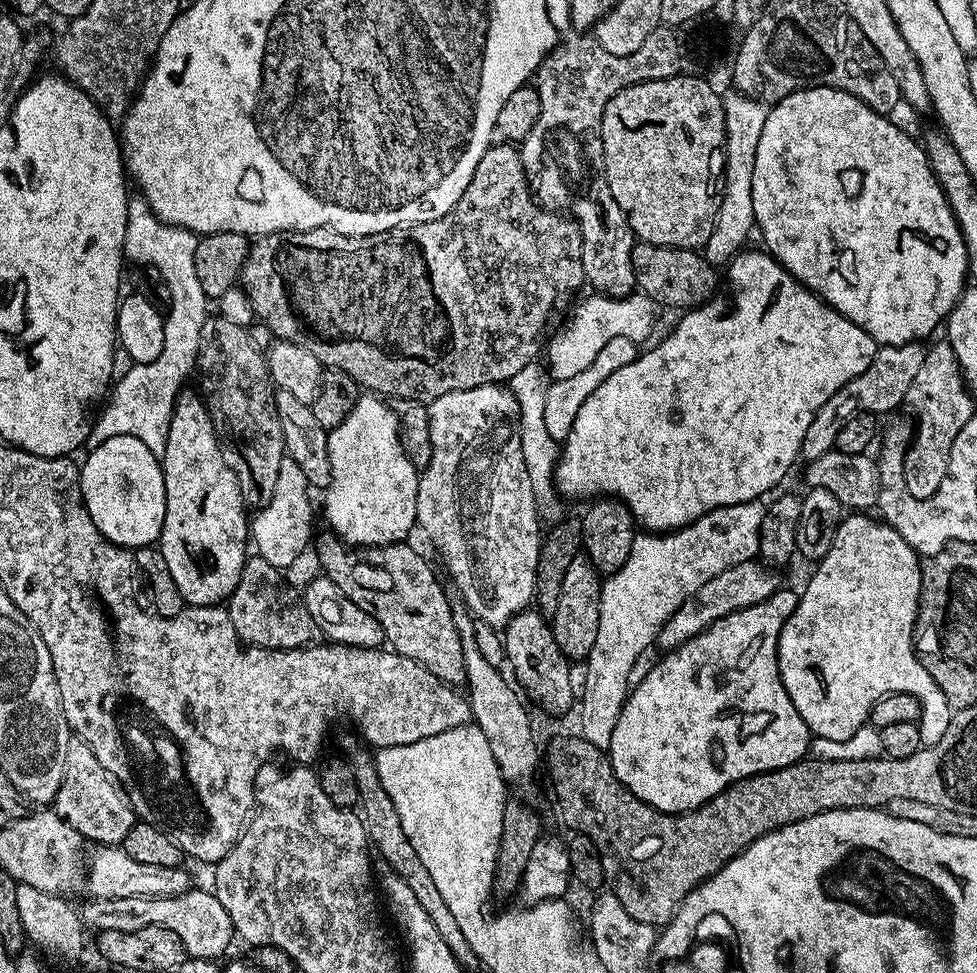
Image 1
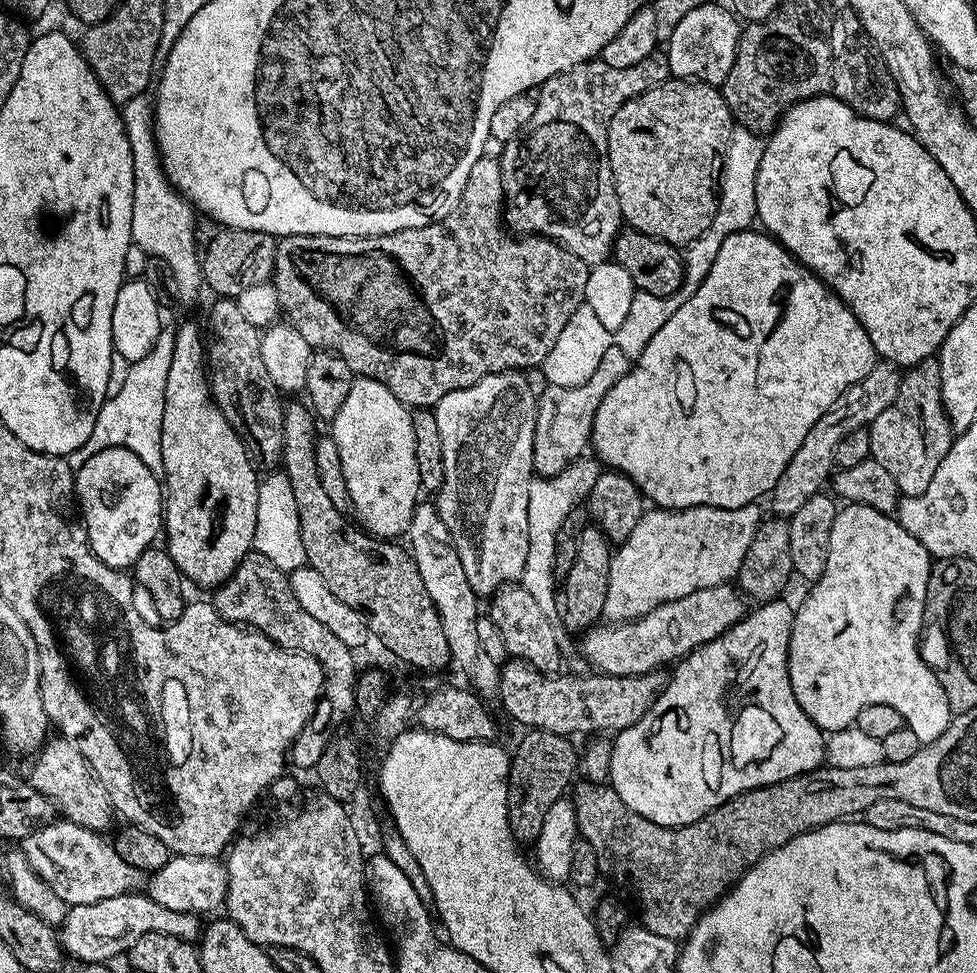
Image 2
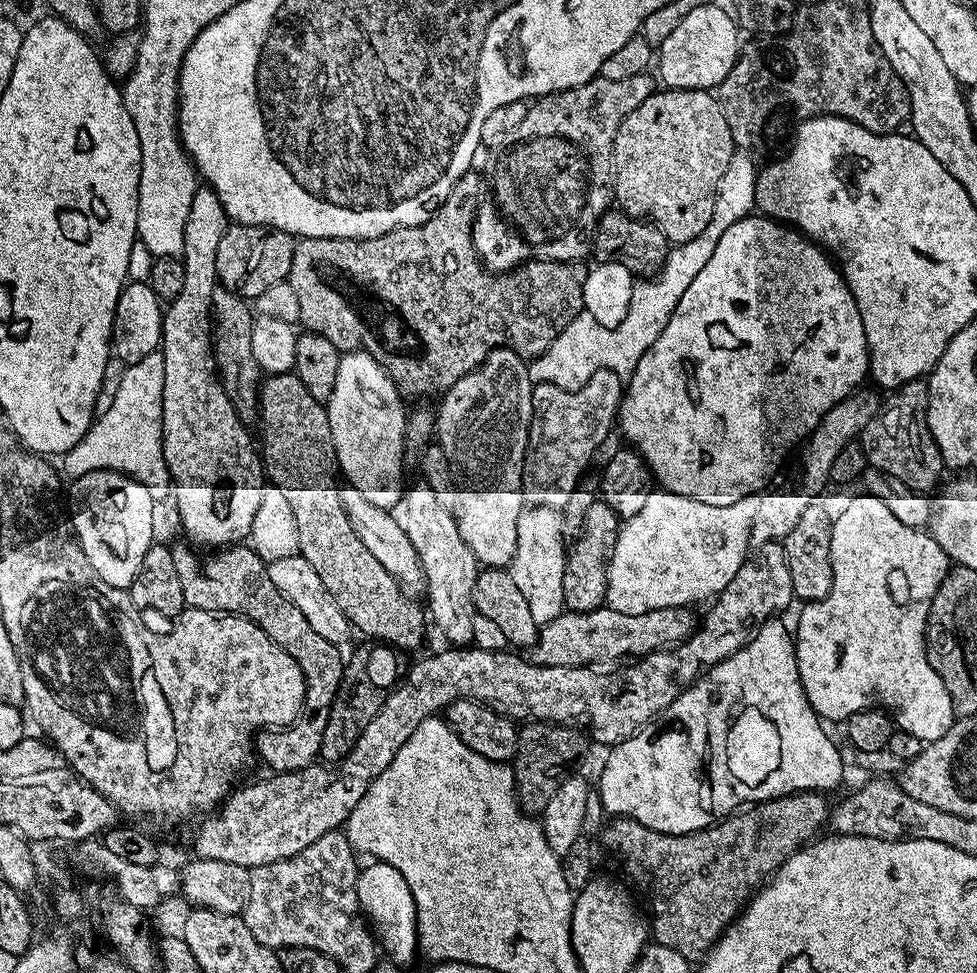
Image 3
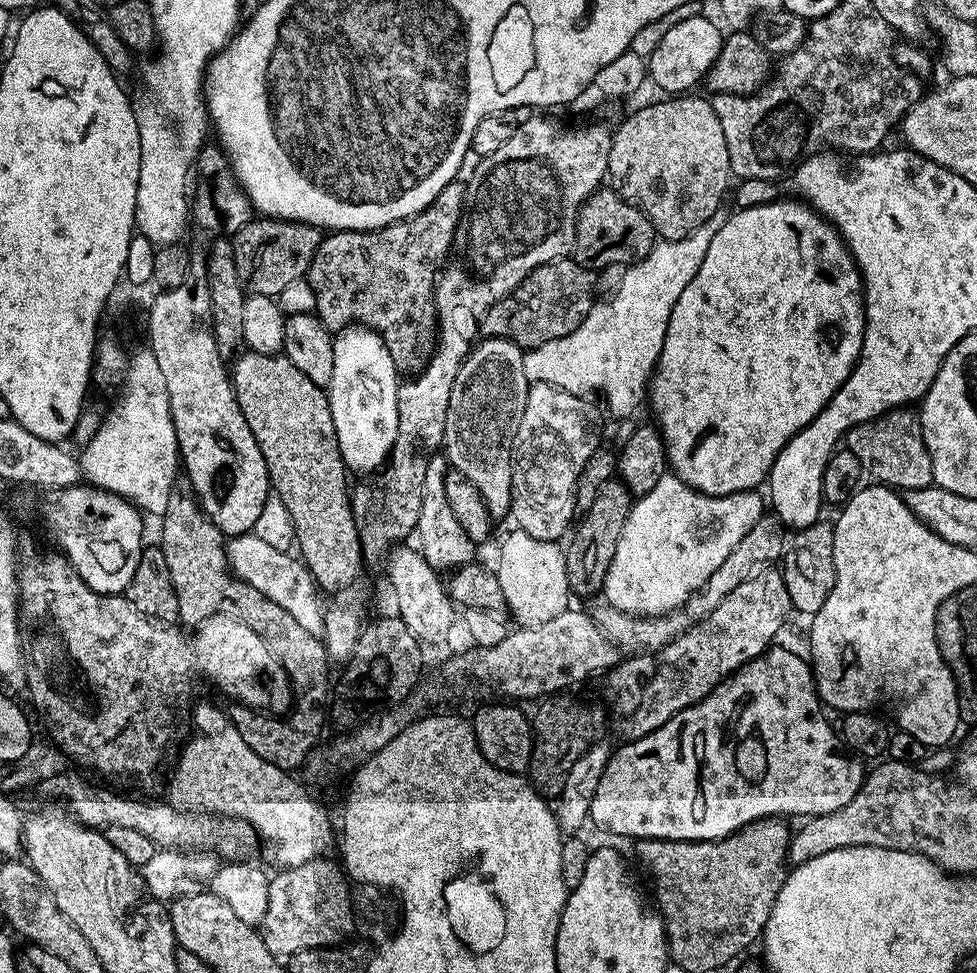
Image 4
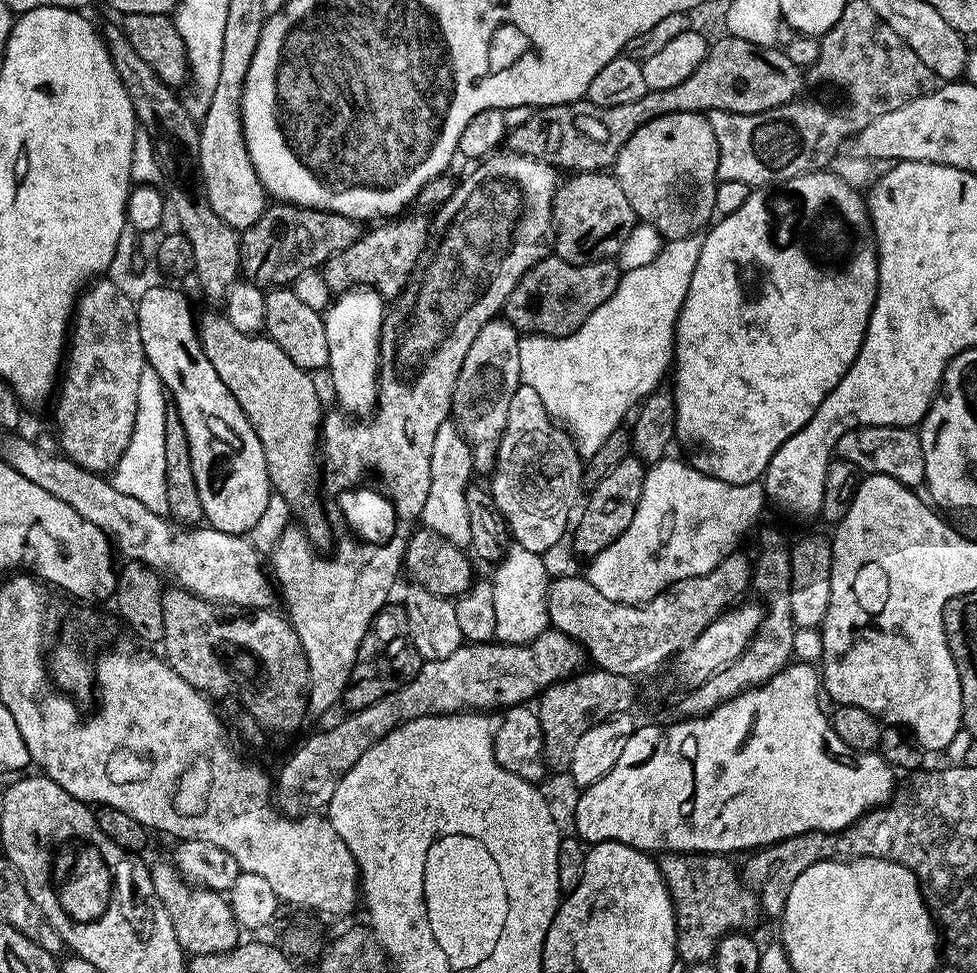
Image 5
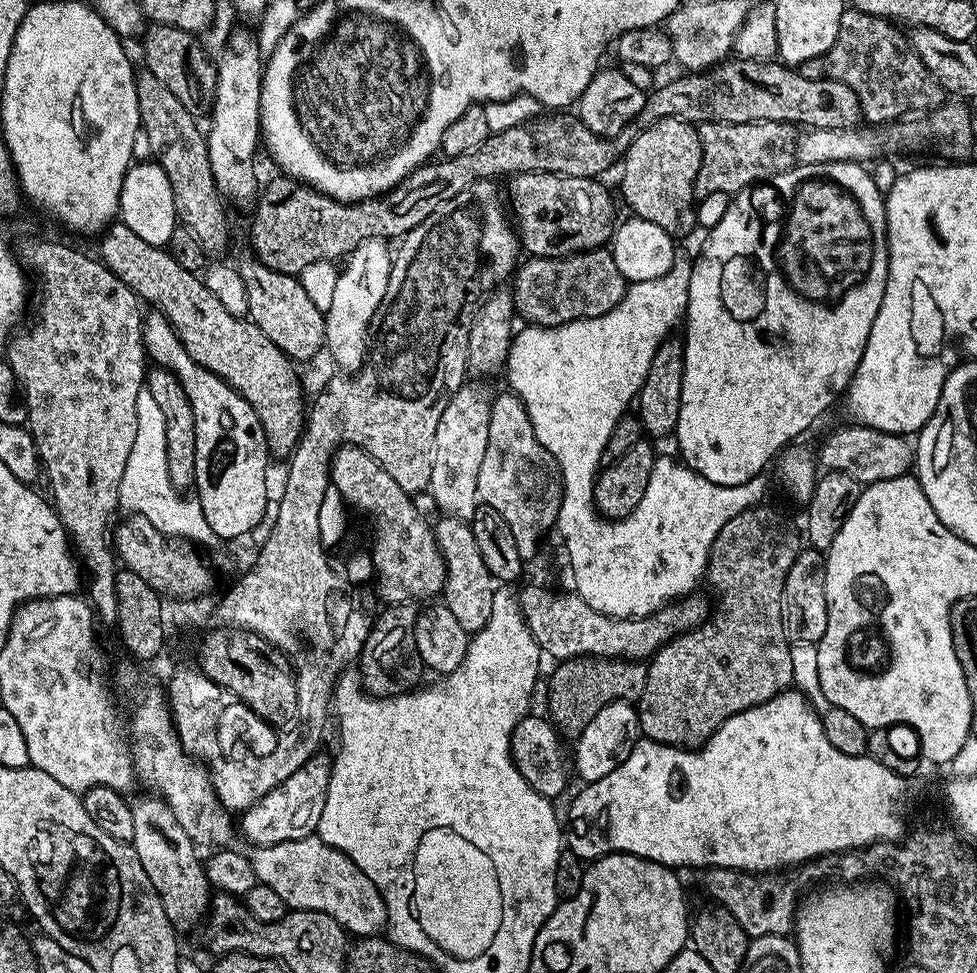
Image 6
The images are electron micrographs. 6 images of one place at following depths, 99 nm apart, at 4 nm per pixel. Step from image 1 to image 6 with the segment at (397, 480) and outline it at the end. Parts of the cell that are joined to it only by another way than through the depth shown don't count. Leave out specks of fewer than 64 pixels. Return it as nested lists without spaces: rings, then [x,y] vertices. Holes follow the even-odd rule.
[[[367,240],[362,242],[347,257],[343,265],[338,286],[334,286],[334,299],[330,310],[324,317],[324,338],[326,352],[336,359],[337,369],[352,374],[360,369],[368,355],[370,347],[370,329],[376,319],[376,311],[380,309],[382,298],[386,294],[388,279],[392,273],[393,253],[388,252],[389,241]]]

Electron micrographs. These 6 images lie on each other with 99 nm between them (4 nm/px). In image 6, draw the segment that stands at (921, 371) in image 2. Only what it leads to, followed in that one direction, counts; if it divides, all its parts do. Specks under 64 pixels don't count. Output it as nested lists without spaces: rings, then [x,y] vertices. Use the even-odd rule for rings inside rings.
[[[863,426],[851,427],[838,429],[821,446],[818,460],[827,471],[850,474],[862,486],[906,476],[913,471],[914,448],[905,437]]]

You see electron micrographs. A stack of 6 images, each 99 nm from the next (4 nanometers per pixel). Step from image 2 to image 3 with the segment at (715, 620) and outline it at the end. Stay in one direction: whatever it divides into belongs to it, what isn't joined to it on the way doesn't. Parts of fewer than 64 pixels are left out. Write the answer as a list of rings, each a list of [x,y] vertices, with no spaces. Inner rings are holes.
[[[610,607],[596,608],[592,612],[560,613],[554,622],[543,625],[534,645],[535,663],[567,668],[604,666],[607,660],[639,658],[660,652],[663,648],[675,648],[683,644],[697,627],[698,620],[692,617],[693,609],[663,608],[646,614],[622,614]],[[623,656],[628,656],[624,657]]]

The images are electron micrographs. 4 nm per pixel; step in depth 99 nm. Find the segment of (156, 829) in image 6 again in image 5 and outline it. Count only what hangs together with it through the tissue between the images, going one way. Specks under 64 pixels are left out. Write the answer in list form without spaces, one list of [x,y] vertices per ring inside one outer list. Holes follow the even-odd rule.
[[[172,862],[156,865],[153,863],[150,871],[154,894],[158,894],[158,898],[166,906],[166,914],[170,914],[170,922],[174,926],[174,934],[185,953],[229,952],[241,943],[242,932],[232,913],[232,905],[221,893],[189,884],[177,873],[175,863]]]

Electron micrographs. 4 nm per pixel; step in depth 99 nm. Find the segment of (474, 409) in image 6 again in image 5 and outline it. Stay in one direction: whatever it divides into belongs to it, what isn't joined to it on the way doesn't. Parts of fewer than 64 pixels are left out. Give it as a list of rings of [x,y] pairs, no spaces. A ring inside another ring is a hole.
[[[452,422],[438,426],[434,450],[430,450],[430,495],[426,498],[422,524],[461,550],[467,549],[472,542],[470,514],[466,510],[466,490],[473,483],[472,476],[472,451],[460,429]]]

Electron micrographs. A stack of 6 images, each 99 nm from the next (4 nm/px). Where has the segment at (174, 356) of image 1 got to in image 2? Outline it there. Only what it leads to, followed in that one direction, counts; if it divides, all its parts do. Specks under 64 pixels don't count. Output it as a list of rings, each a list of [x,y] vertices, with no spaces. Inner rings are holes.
[[[147,95],[130,98],[122,106],[126,138],[130,138],[130,154],[134,158],[134,206],[130,210],[132,242],[148,258],[162,258],[170,265],[180,287],[179,303],[192,304],[202,284],[201,253],[198,251],[194,209],[168,181],[160,165],[160,151],[156,148],[156,129],[152,123],[154,108]],[[164,330],[157,344],[141,361],[133,363],[125,374],[120,389],[105,400],[90,438],[66,457],[73,470],[81,468],[96,452],[107,448],[125,448],[142,458],[151,472],[163,473],[162,466],[162,410],[166,398],[166,374],[170,374],[170,358],[174,358],[174,335]]]

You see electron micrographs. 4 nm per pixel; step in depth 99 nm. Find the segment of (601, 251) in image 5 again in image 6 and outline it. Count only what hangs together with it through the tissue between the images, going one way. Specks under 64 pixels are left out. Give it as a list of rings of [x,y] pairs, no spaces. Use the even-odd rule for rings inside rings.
[[[517,172],[511,177],[512,185],[508,188],[508,196],[512,199],[512,208],[520,215],[520,228],[518,224],[518,239],[525,253],[533,257],[538,256],[575,256],[578,252],[592,252],[595,248],[603,248],[611,241],[612,233],[617,227],[616,204],[612,201],[612,196],[608,193],[608,188],[599,179],[590,176],[559,176],[553,172]]]

